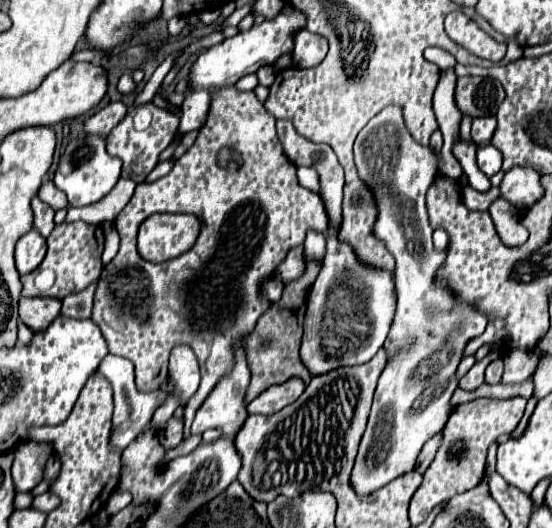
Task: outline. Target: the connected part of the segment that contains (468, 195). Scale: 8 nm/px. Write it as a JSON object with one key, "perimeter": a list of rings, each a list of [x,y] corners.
{"perimeter":[[[500,170],[490,178],[490,181],[493,183],[493,185],[491,186],[491,189],[487,191],[487,193],[479,193],[478,191],[475,191],[471,186],[467,185],[463,189],[462,198],[465,206],[470,211],[487,211],[490,204],[501,195],[499,190],[499,183],[500,180],[502,180],[504,174],[505,173]]]}

